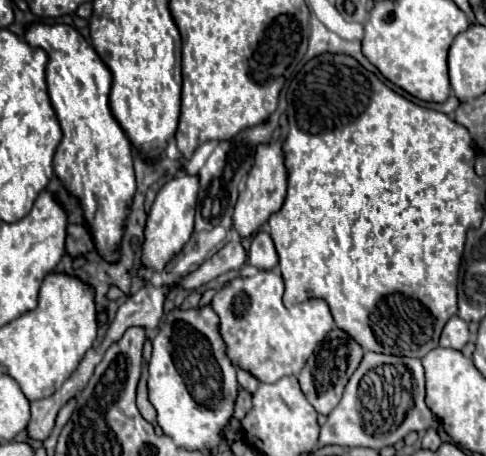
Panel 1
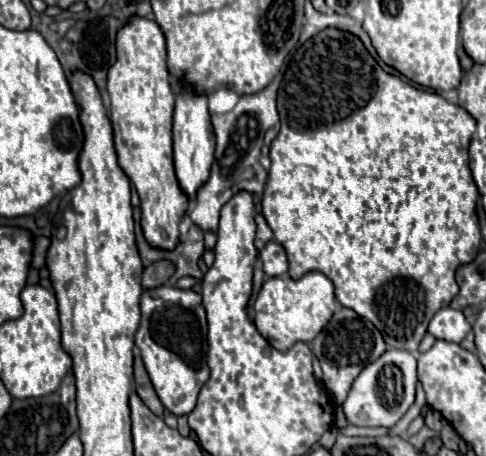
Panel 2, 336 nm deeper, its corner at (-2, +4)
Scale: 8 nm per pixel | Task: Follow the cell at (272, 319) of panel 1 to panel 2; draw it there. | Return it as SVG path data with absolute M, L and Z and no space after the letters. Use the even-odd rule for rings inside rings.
M309 272L305 274L301 280L291 280L289 276L275 276L275 278L269 278L263 282L263 288L255 300L255 328L259 330L259 334L263 338L267 338L267 342L277 348L279 352L287 352L295 342L311 342L321 330L323 326L331 320L333 316L333 306L335 306L335 294L333 294L333 284L331 280L321 274L321 272Z

